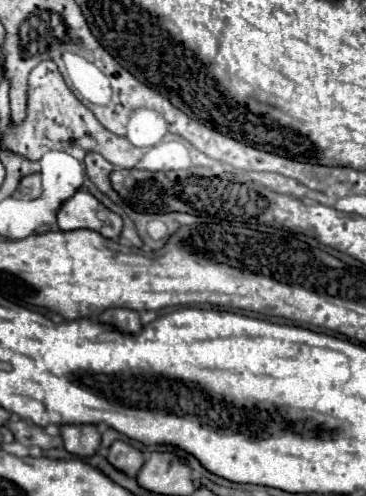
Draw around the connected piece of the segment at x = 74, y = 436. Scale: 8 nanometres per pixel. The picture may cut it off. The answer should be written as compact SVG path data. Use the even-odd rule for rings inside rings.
M63 425L61 437L65 449L77 457L95 455L101 443L101 435L95 425Z

